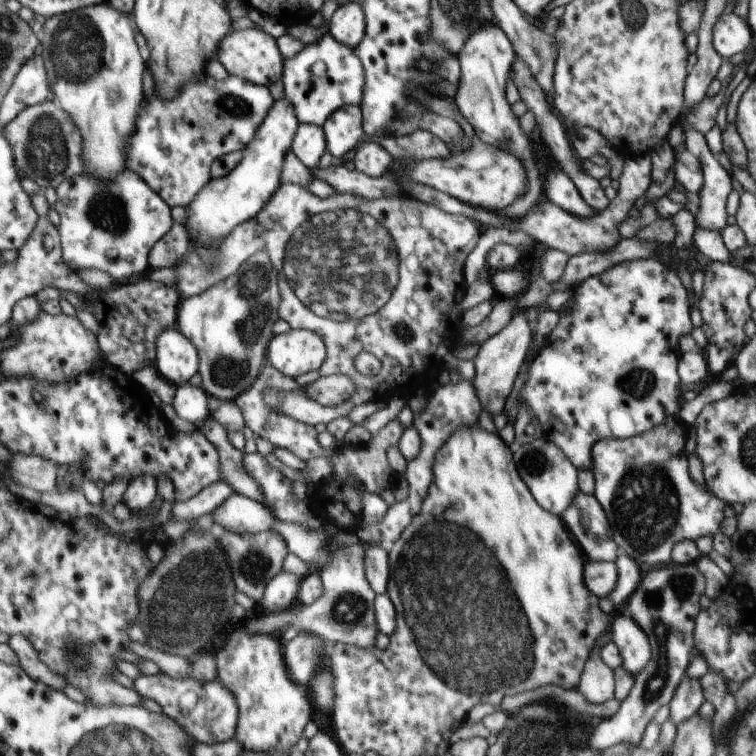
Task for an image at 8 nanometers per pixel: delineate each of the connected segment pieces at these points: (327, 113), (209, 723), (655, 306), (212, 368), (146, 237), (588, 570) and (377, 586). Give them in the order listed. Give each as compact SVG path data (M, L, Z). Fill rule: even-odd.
M330 33L324 34L318 42L307 43L298 56L284 59L282 70L283 94L294 108L299 124L324 126L336 110L362 104L366 84L364 66L353 47L336 42Z
M166 674L140 675L133 687L146 698L152 698L162 708L162 713L174 719L190 738L198 743L214 745L234 739L239 716L236 698L219 680L198 682L195 678L170 678Z
M636 259L633 261L624 261L618 263L617 265L614 265L613 268L610 268L607 271L602 272L602 274L598 274L598 276L593 276L592 278L588 278L588 280L584 280L582 284L578 284L578 286L575 286L575 288L572 289L572 291L573 291L573 296L572 298L570 298L569 300L570 302L566 304L568 308L566 308L566 310L562 310L562 312L559 314L560 322L558 322L558 326L556 326L556 328L547 337L542 348L539 350L538 354L531 362L528 371L528 379L526 380L522 390L520 390L519 400L517 400L518 403L516 404L516 407L517 407L517 412L520 412L520 410L522 410L522 406L524 406L526 410L530 410L530 414L532 414L532 416L536 417L539 420L540 430L542 434L545 435L547 438L556 439L557 447L567 456L570 462L577 469L592 470L593 467L592 447L600 439L627 439L627 438L632 438L633 436L640 436L640 434L644 432L650 431L651 429L664 425L665 422L668 420L668 418L678 416L678 412L680 412L682 408L682 403L684 401L683 399L684 393L682 393L680 390L682 380L680 380L680 376L678 374L678 361L679 361L679 357L682 355L682 353L680 352L679 340L681 336L684 336L686 334L691 334L692 332L693 325L690 320L691 305L690 305L690 300L688 300L688 292L686 292L686 286L682 284L682 280L680 280L680 277L677 274L677 272L674 269L671 269L668 265L665 265L663 262L654 259Z
M263 249L252 254L240 266L240 270L236 274L226 277L222 282L218 282L216 286L208 288L206 292L202 292L198 296L183 298L180 301L176 327L198 351L199 373L202 377L201 388L207 394L215 396L221 401L234 401L237 396L252 386L261 373L263 365L266 364L264 356L267 354L264 354L264 350L262 352L258 350L258 362L254 366L250 366L250 362L246 358L246 350L250 348L250 344L254 344L260 338L260 334L262 334L264 326L268 326L268 322L272 324L277 321L280 299L278 272L274 270L270 257Z
M129 168L114 180L82 173L55 189L57 200L53 206L60 214L62 250L66 266L74 272L100 270L115 281L127 282L132 274L148 269L154 243L168 234L174 223L171 208L141 175Z
M586 562L584 565L586 588L598 598L607 597L612 590L616 590L618 575L615 562Z
M377 545L367 546L363 563L372 590L376 594L386 593L390 580L389 551Z

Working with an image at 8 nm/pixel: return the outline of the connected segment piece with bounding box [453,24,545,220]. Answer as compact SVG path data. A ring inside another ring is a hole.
M485 26L472 32L464 48L456 55L461 75L457 94L453 97L459 112L468 120L474 129L474 136L486 146L501 148L524 162L526 168L526 192L520 194L510 206L499 213L510 220L524 218L544 197L544 182L541 167L534 160L529 137L522 130L519 118L512 112L512 106L506 98L506 82L517 54L506 33L498 26Z

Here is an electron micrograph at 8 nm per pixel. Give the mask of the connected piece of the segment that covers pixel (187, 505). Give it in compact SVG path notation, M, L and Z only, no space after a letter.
M220 480L203 488L196 496L184 502L175 502L171 508L172 520L192 522L204 514L213 513L234 491L226 482Z

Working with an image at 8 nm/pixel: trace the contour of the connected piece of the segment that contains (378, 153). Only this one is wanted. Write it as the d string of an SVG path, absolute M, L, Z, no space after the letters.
M362 142L357 147L353 159L356 170L373 177L389 172L393 158L384 146L376 142Z

